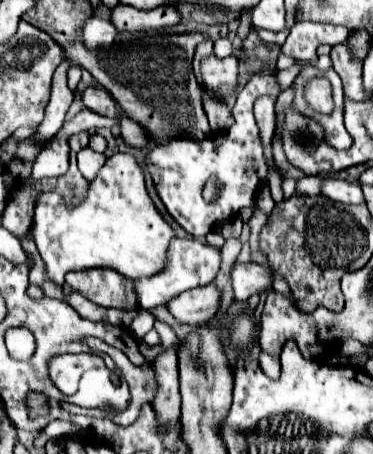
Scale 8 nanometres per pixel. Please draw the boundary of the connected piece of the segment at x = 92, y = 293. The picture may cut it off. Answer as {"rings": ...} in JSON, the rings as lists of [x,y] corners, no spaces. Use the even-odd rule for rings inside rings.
{"rings":[[[90,268],[80,272],[68,272],[66,282],[72,286],[72,290],[80,292],[98,306],[138,310],[134,282],[122,278],[122,274],[118,274],[116,270]]]}

